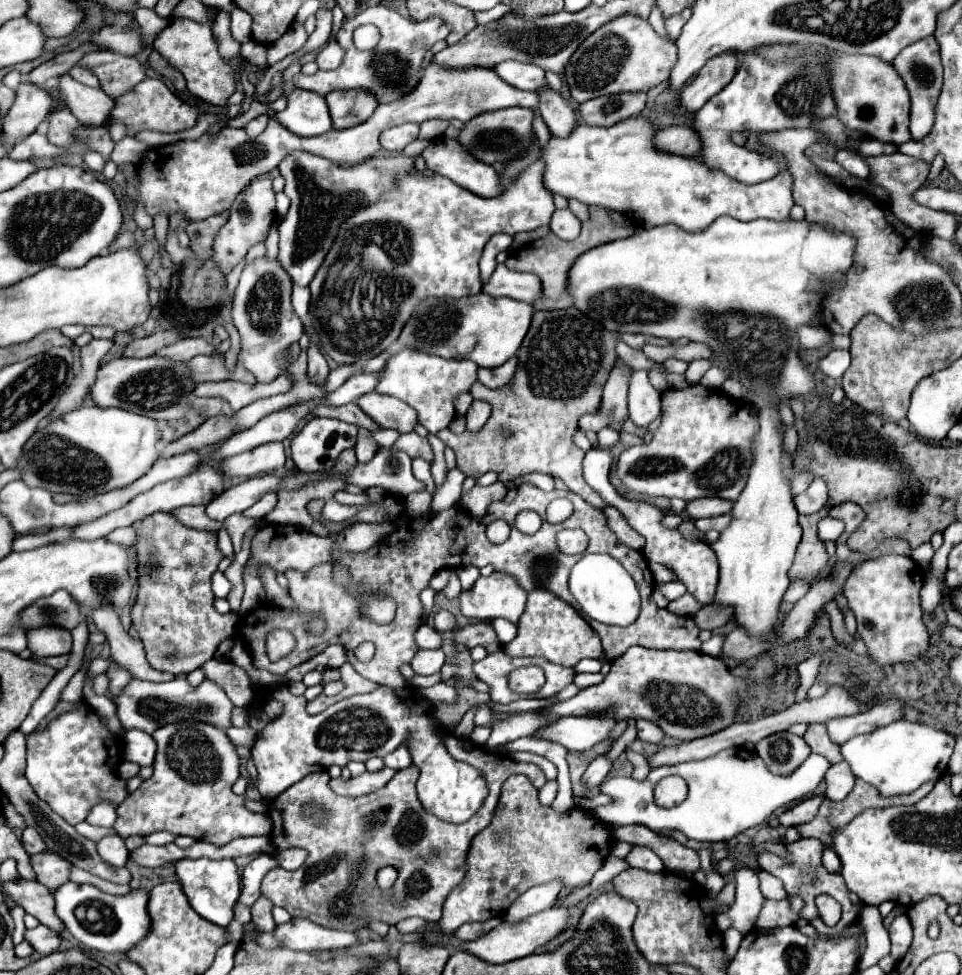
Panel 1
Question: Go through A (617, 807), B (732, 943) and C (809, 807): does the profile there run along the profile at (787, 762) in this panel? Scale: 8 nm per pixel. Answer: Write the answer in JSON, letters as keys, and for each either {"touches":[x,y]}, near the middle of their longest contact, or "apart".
{"A":{"touches":[773,771]},"B":"apart","C":"apart"}

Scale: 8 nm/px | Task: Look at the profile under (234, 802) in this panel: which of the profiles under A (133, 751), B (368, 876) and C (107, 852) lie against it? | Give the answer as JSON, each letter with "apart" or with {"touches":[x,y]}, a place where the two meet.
{"A":{"touches":[156,748]},"B":{"touches":[272,822]},"C":{"touches":[120,836]}}

